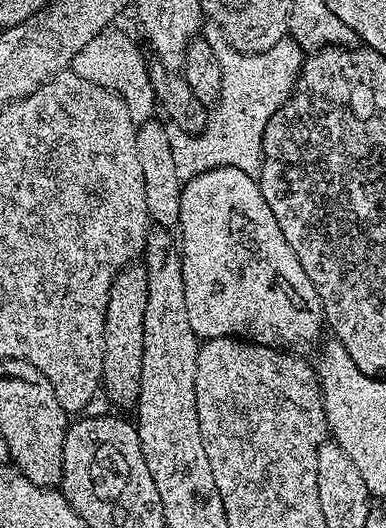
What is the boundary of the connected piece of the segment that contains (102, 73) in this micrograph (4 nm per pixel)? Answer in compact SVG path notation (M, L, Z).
M117 27L104 29L92 40L94 43L94 56L90 56L90 68L78 68L78 57L75 56L70 70L88 82L95 82L98 86L118 93L129 108L129 116L136 126L141 126L147 120L153 119L156 112L157 100L148 77L148 62L145 61L137 46L124 32L116 30Z

